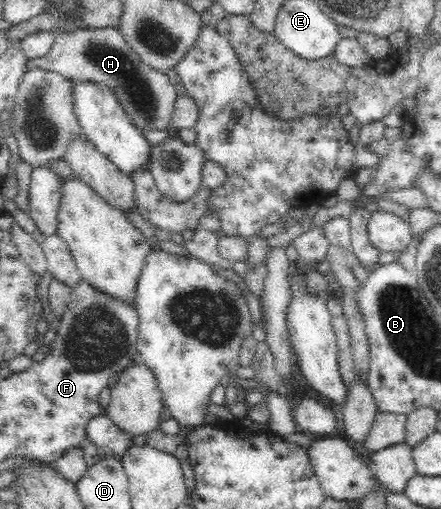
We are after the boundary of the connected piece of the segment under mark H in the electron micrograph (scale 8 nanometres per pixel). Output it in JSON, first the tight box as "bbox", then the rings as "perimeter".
{"bbox":[29,27,178,132],"perimeter":[[[116,27],[77,28],[55,33],[50,52],[34,61],[30,60],[29,67],[42,68],[71,81],[81,80],[105,86],[117,98],[134,126],[143,128],[146,132],[164,130],[171,125],[178,97],[174,83],[168,75],[147,66]]]}

